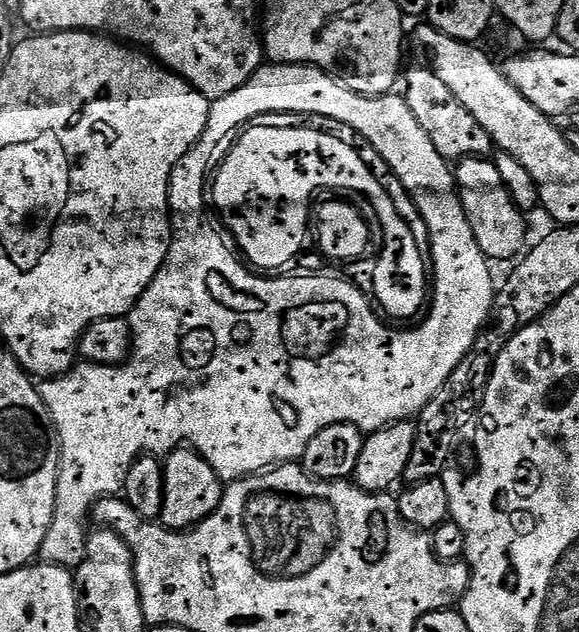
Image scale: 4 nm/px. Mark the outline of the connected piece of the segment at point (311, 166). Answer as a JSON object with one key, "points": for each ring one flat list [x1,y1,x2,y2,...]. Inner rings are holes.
{"points":[[264,65,255,72,255,76,249,81,245,81,245,85,241,85,241,89,233,89,233,93,229,93,225,97,214,100,211,105,211,112,209,113,209,121,205,133,195,142,195,148,191,151,194,155,199,155,199,163,193,161,195,173,199,173,199,181,195,181,197,191,200,191,200,199,170,199,169,205,199,205,199,207,169,207,169,214,173,220,173,230,171,233,171,244,169,245,169,253,167,260,163,263,163,268,157,273,157,277,145,289,145,293,135,302,135,308,132,309,129,316,131,324,131,356,127,359,126,363,119,364,118,367,106,367,100,363,89,363,86,361,80,362,78,365,71,368,64,375,56,375,54,379,46,380,39,387,39,395,45,401,45,405,51,414,51,420,55,426,55,434,59,441,59,480,57,481,57,497,55,498,55,512,53,513,53,521,49,525,49,533,45,533,45,541,43,542,44,550,50,551,53,549,61,555,75,555,74,557,82,556,85,546,85,538,89,533,89,526,87,527,87,519,89,523,89,516,92,514,93,505,98,503,101,499,108,497,115,497,120,494,127,480,129,469,139,460,141,455,153,455,156,457,166,457,178,447,186,446,194,449,201,458,209,461,209,465,213,465,213,469,217,473,217,477,223,480,224,484,234,483,236,479,246,479,249,475,260,474,276,465,284,463,293,463,302,460,305,449,309,449,309,441,313,441,313,437,317,437,317,433,321,433,321,429,325,429,329,425,337,425,338,423,352,423,357,425,357,429,364,433,372,431,380,431,382,427,392,427,394,423,402,423,410,420,412,417,418,416,419,412,425,409,425,405,430,399,435,396,437,389,441,389,441,385,445,385,445,381,449,377,449,373,453,373,453,369,457,369,457,365,461,360,471,352,471,347,475,344,475,338,479,335,480,331,488,326,491,318,491,308,495,305,495,292,497,290,497,283,491,280,491,267,490,262,485,261,485,256,481,245,477,245,477,237,473,237,473,229,469,229,467,224,467,214,463,208,463,202,459,199,459,192,453,186,456,184,456,176,453,174,453,167,448,160,441,157,441,153,437,153,437,149,433,149,433,141,429,141,429,137,425,134,425,129,421,129,417,125,417,117,413,117,413,109,409,109,406,98,402,94,392,93,390,95,376,95,368,97,366,95,358,95,355,91,351,91,344,83,339,82,333,75,328,75,327,72,319,70,317,67,310,65],[287,109,311,109,313,111,323,111,323,115,335,115,335,119,347,119,347,123,352,123,355,127,359,127,359,131,363,131,363,135,367,135,367,139,371,139,371,143,375,143,375,147,379,147,379,151,383,151,383,155,387,157,395,166,399,175,402,175,403,187,399,189,403,195,418,199,419,207,423,207,423,215,427,215,427,223,431,223,431,235,425,235,419,245,423,251,423,265,431,265,431,267,439,267,439,283,427,283,425,281,425,273,421,275,409,275,409,279,405,281,403,287,405,291,397,291,395,281,389,281,389,287,385,285,385,295,381,291,381,303,379,303,379,293,377,293,377,281,379,281,379,269,383,269,383,255,385,255,385,235,383,229,377,227,379,223,373,223,367,213,361,209,361,205,347,197,347,187,357,187,359,183,365,183,367,179,367,169,363,167,363,163,367,163,367,159,375,159,375,157,357,157,351,149,341,149,341,143,331,141,323,135,313,135,307,131,295,132,293,125,287,123]]}

